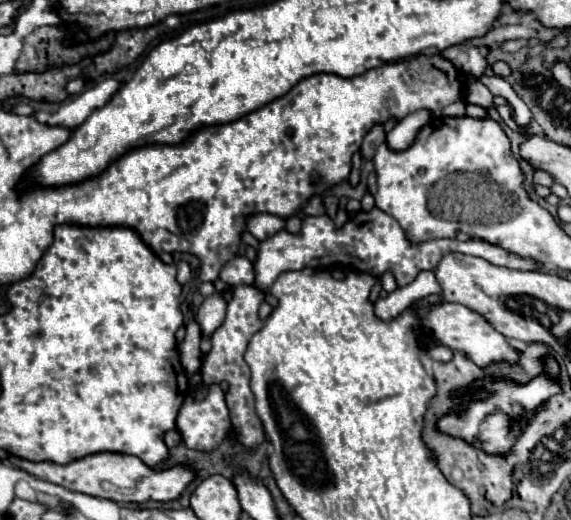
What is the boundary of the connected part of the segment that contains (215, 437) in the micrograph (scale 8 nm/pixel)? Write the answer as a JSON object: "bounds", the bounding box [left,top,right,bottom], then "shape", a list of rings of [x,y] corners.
{"bounds":[176,384,230,450],"shape":[[[212,384],[202,402],[188,396],[178,412],[176,430],[180,430],[188,448],[214,450],[230,432],[230,416],[222,388]]]}

